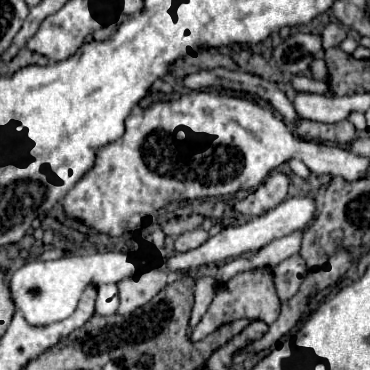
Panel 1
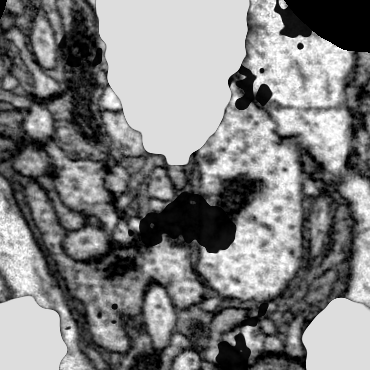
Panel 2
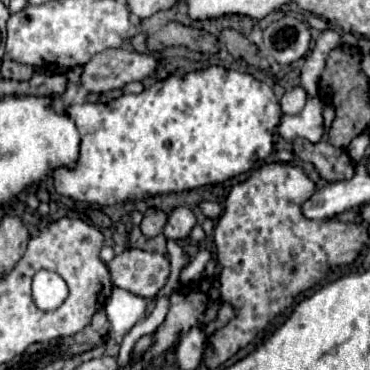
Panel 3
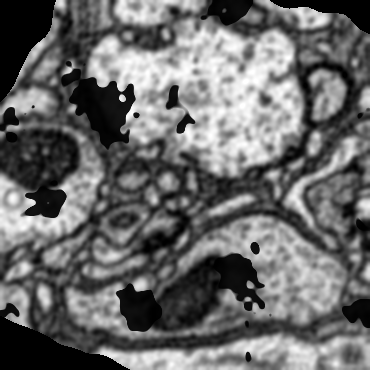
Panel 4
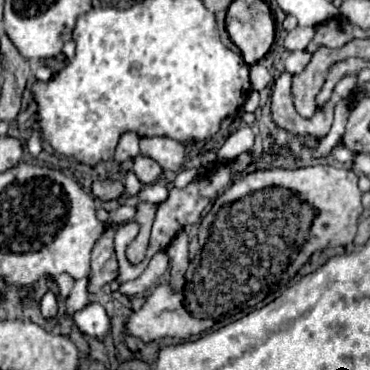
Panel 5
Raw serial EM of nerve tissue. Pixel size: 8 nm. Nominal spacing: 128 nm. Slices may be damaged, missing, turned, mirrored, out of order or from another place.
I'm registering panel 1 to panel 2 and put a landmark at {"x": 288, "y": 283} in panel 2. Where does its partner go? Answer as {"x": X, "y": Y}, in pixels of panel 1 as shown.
{"x": 249, "y": 88}

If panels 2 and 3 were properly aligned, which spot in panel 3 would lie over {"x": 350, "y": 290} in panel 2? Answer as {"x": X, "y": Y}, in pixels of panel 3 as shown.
{"x": 241, "y": 26}

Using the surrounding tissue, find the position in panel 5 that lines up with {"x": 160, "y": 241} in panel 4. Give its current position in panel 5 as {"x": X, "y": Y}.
{"x": 174, "y": 236}

